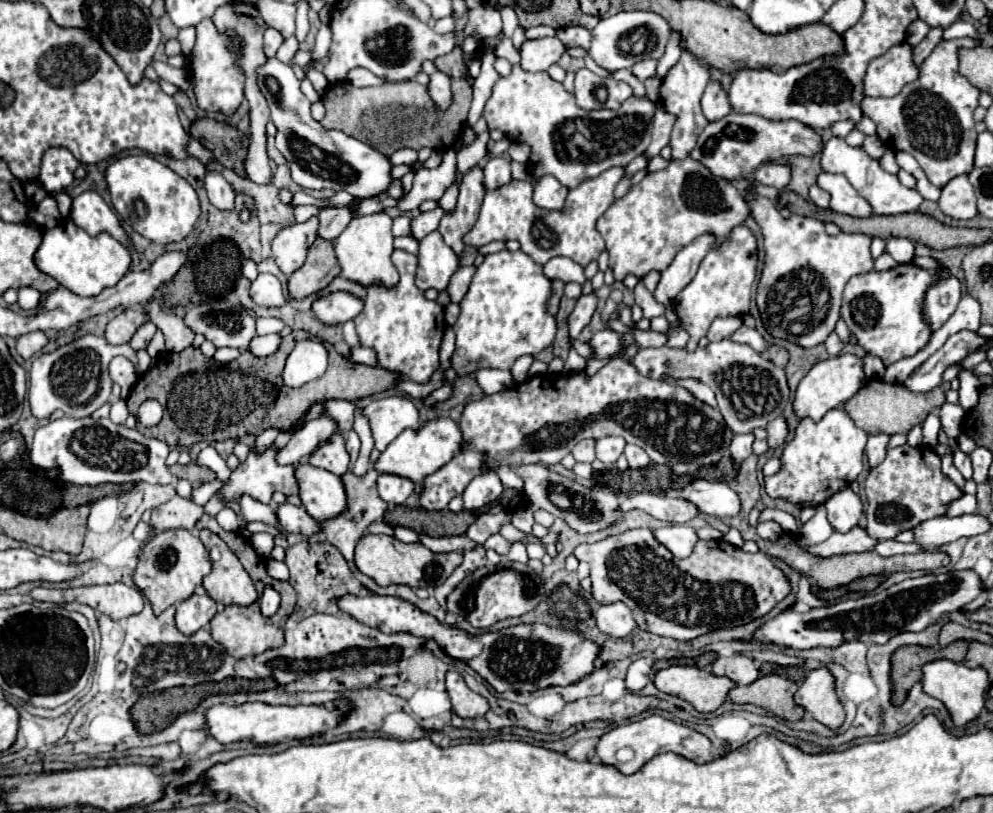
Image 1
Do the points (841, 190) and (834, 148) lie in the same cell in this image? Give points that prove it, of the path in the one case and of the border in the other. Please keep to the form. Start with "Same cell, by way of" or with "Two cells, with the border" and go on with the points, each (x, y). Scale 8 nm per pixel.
Two cells, with the border (822, 172), (844, 175), (847, 181), (857, 190), (857, 193), (869, 202), (874, 214)

